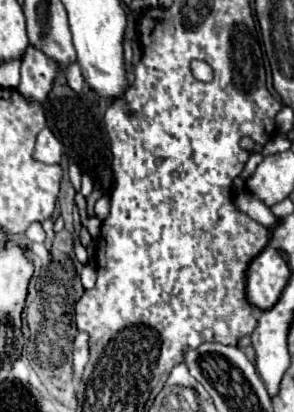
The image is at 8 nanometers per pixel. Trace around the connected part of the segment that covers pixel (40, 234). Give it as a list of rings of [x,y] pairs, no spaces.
[[[40,222],[30,224],[30,226],[28,226],[28,230],[26,230],[26,236],[28,236],[28,240],[30,240],[30,242],[36,242],[36,244],[42,244],[42,242],[44,242],[44,238],[46,238],[44,228],[42,228],[42,224],[40,224]]]

